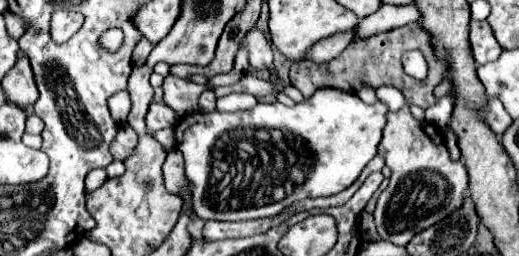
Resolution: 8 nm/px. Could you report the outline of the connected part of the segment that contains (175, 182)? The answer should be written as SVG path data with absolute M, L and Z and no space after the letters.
M174 148L167 153L162 170L166 179L165 187L168 192L173 192L173 194L189 192L185 179L184 158L179 150Z

